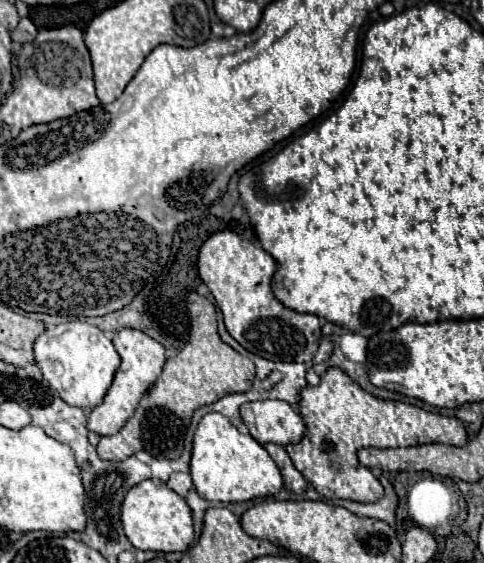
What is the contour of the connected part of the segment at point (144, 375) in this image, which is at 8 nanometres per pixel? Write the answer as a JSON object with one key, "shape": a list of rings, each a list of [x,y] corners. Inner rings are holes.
{"shape":[[[122,329],[114,335],[112,339],[122,363],[118,367],[118,371],[114,373],[114,381],[104,397],[104,401],[94,407],[88,415],[88,429],[98,433],[98,435],[114,435],[116,431],[122,429],[122,425],[128,421],[128,417],[134,413],[138,401],[142,399],[142,395],[150,389],[150,385],[158,379],[164,363],[166,363],[166,355],[164,355],[164,347],[154,341],[152,337],[148,337],[146,333],[138,331],[138,329]]]}

